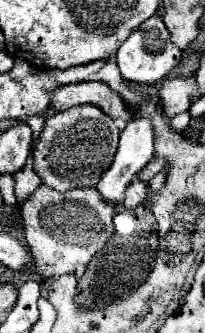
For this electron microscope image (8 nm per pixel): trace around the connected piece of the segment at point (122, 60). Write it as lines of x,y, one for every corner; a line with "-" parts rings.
151,16
143,26
139,26
131,36
121,44
117,52
117,66
121,76
127,82
137,82
137,84
155,84
161,80
165,74
169,74
179,62
181,62
181,48
177,48
171,42
171,34
167,26
163,24
161,18

